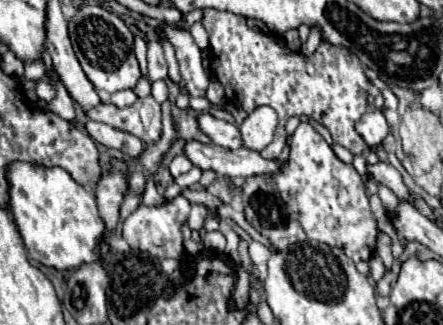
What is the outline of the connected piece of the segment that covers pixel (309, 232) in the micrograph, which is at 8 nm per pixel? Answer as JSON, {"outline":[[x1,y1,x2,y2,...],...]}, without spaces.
{"outline":[[300,123,290,139,288,163,274,175,246,177,242,183,246,221,264,235,274,249,300,241,320,241,342,249,354,263,370,261,380,235,366,185,354,165,340,161,332,147,308,125]]}

